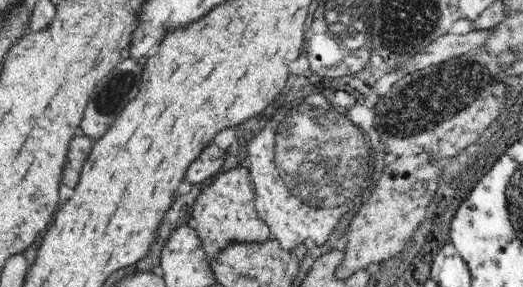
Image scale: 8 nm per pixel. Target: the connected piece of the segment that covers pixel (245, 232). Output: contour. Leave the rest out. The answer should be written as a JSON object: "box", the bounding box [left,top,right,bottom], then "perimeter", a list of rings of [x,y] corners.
{"box":[192,166,272,260],"perimeter":[[[242,166],[217,174],[215,180],[197,195],[192,209],[192,224],[209,260],[215,259],[219,251],[231,243],[263,243],[272,239],[269,226],[253,205],[253,184],[249,169]]]}

